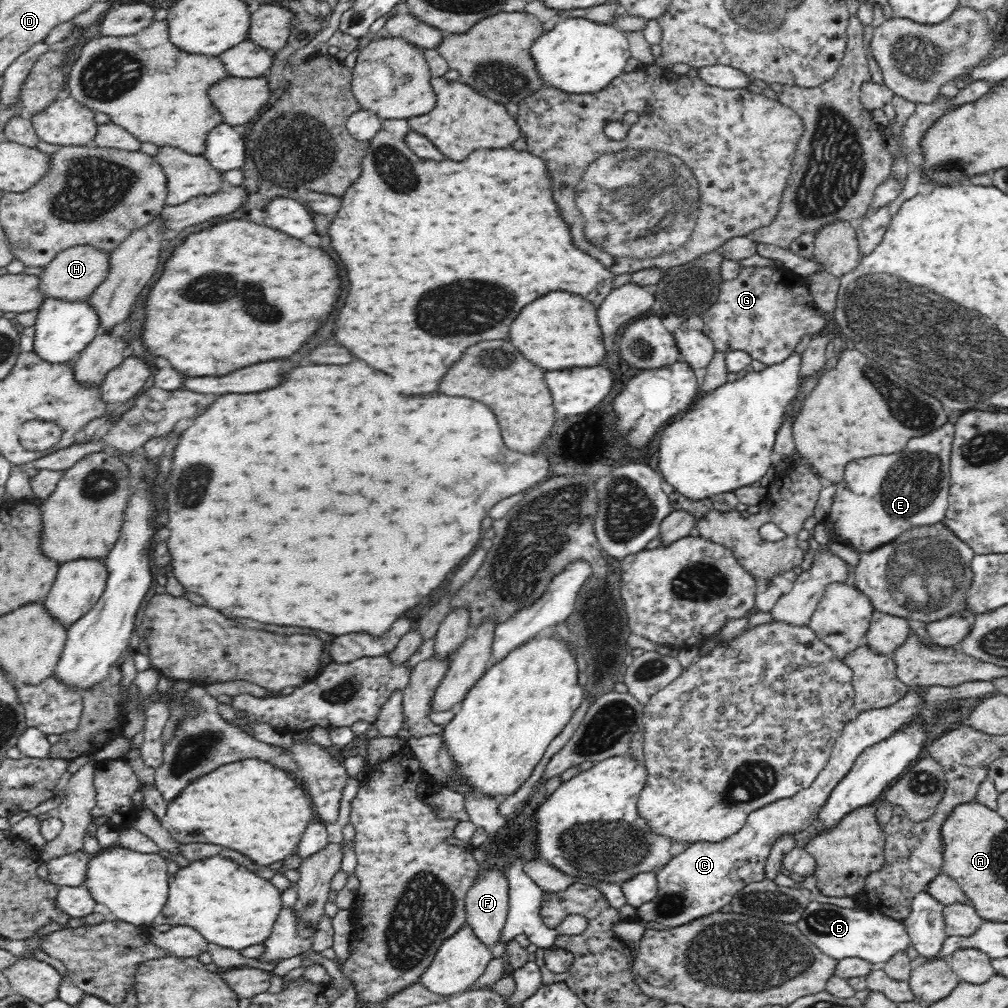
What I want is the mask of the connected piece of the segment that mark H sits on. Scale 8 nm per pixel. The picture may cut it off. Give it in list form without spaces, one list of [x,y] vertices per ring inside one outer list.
[[[92,244],[74,246],[58,253],[44,271],[39,274],[40,288],[45,298],[65,298],[76,302],[76,300],[87,300],[89,296],[100,286],[109,273],[110,250],[94,248]]]

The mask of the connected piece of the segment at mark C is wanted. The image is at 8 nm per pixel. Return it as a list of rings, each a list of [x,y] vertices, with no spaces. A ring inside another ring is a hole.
[[[911,691],[888,708],[861,712],[842,730],[842,734],[834,743],[825,769],[821,770],[808,788],[799,790],[794,796],[781,798],[754,810],[749,814],[745,825],[722,842],[700,841],[688,845],[658,872],[659,887],[655,898],[635,907],[632,921],[640,923],[643,927],[651,922],[656,922],[667,929],[683,926],[697,918],[720,911],[726,904],[731,904],[739,890],[750,883],[766,879],[765,864],[774,842],[786,834],[803,833],[810,824],[814,824],[830,793],[850,772],[858,756],[869,746],[886,740],[890,734],[902,729],[902,726],[909,724],[914,716],[924,714],[922,697],[920,692]]]

